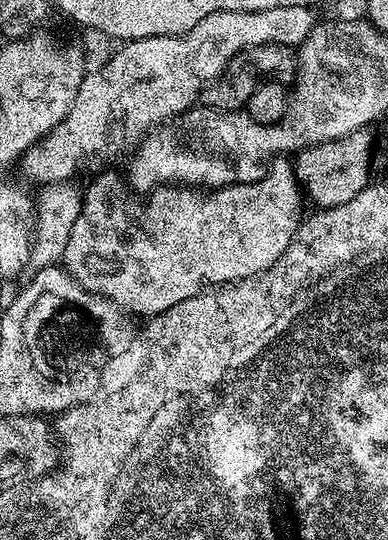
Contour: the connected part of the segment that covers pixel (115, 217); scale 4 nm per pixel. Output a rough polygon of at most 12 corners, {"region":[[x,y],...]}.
{"region":[[292,165],[202,194],[103,172],[62,267],[160,316],[257,276],[299,216]]}

